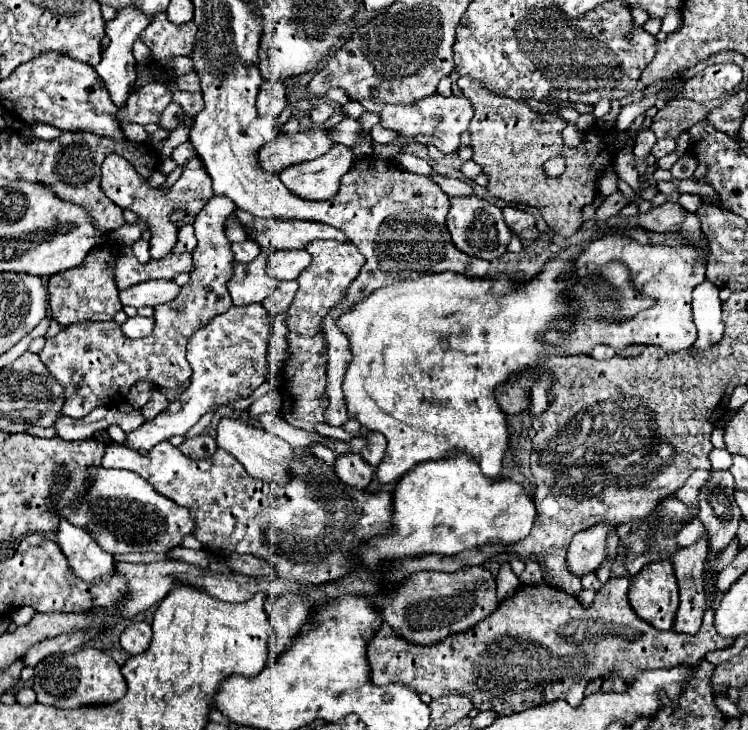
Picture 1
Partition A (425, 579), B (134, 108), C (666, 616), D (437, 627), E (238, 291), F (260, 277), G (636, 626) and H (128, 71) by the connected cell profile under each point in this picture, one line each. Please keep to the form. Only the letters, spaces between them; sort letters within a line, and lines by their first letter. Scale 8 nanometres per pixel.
A D
B
C
E F
G
H

